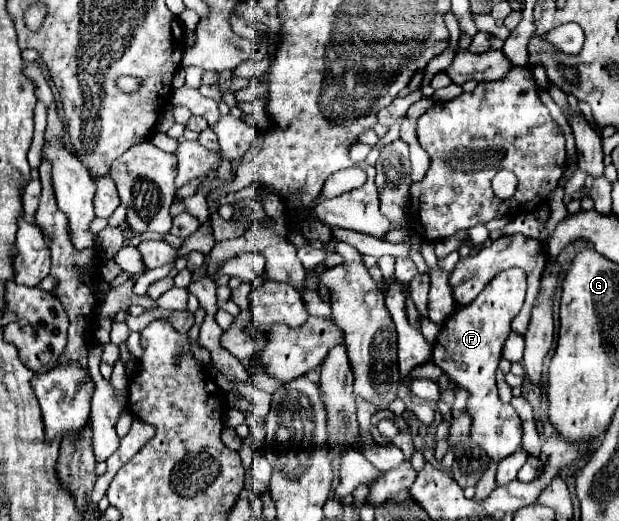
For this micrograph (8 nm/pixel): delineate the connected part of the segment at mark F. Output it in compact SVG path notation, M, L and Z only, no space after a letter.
M511 267L495 275L489 285L469 305L459 307L437 335L433 363L453 381L455 387L469 393L467 413L471 417L469 439L485 449L493 463L511 457L521 449L521 419L511 405L503 405L497 397L495 371L499 367L503 343L511 333L511 321L521 311L525 299L525 271Z

